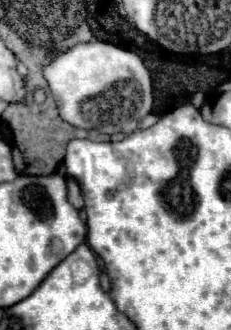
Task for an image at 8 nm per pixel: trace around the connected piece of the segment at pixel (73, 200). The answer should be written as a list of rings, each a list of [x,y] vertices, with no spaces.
[[[66,178],[66,186],[68,186],[68,200],[70,200],[70,204],[80,210],[84,206],[84,200],[82,200],[82,194],[80,194],[80,186],[72,178]]]

